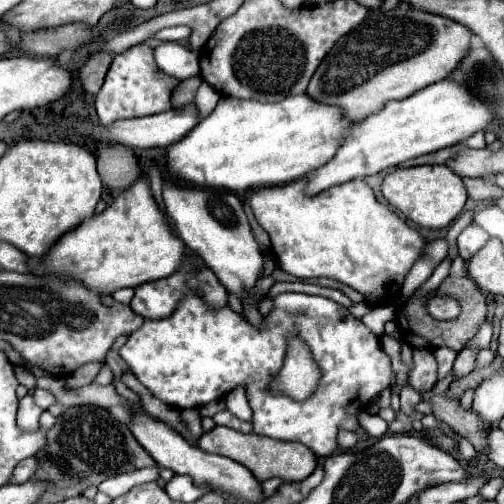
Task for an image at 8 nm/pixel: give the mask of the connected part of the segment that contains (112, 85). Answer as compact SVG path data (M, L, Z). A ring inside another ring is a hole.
M136 44L130 50L118 54L106 74L104 86L96 94L96 112L100 124L110 126L116 120L140 118L170 110L170 92L178 84L176 78L164 74L154 62L154 50L146 44Z

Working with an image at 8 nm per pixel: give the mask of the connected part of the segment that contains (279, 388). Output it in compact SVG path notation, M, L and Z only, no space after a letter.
M294 338L288 344L282 372L274 378L272 392L282 392L286 396L292 396L294 400L306 400L306 396L314 392L318 376L320 370L312 360L310 350L306 348L306 344L300 344L300 340Z

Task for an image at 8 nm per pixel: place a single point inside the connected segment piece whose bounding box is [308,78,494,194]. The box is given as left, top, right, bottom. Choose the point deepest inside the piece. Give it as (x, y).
(445, 113)

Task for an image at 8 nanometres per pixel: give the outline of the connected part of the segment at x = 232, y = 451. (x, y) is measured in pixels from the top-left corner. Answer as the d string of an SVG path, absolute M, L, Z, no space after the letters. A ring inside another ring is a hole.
M216 426L212 432L202 434L200 436L200 448L204 452L226 456L226 458L250 468L250 472L254 472L254 476L260 482L264 482L268 478L282 478L284 482L302 482L304 478L308 478L314 472L314 468L318 464L316 454L310 448L306 448L304 444L280 442L280 440L258 436L252 432L242 434L242 432L236 432L232 428L226 428L226 426Z

